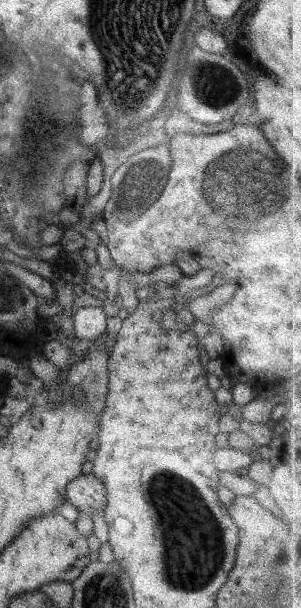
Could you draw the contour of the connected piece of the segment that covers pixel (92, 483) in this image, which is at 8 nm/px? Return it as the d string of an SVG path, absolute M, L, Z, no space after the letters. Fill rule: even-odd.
M81 473L69 482L66 496L71 504L81 508L89 516L93 516L97 511L103 512L107 502L105 484L93 473Z

